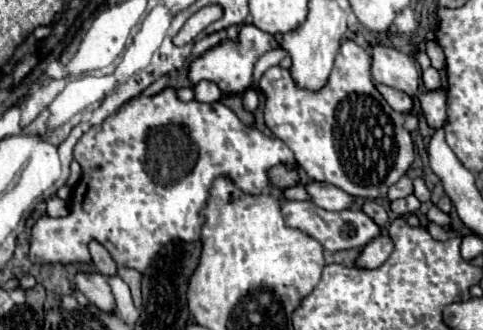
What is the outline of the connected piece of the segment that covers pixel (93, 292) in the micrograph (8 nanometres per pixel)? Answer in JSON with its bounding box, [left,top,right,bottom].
[75,273,115,311]

